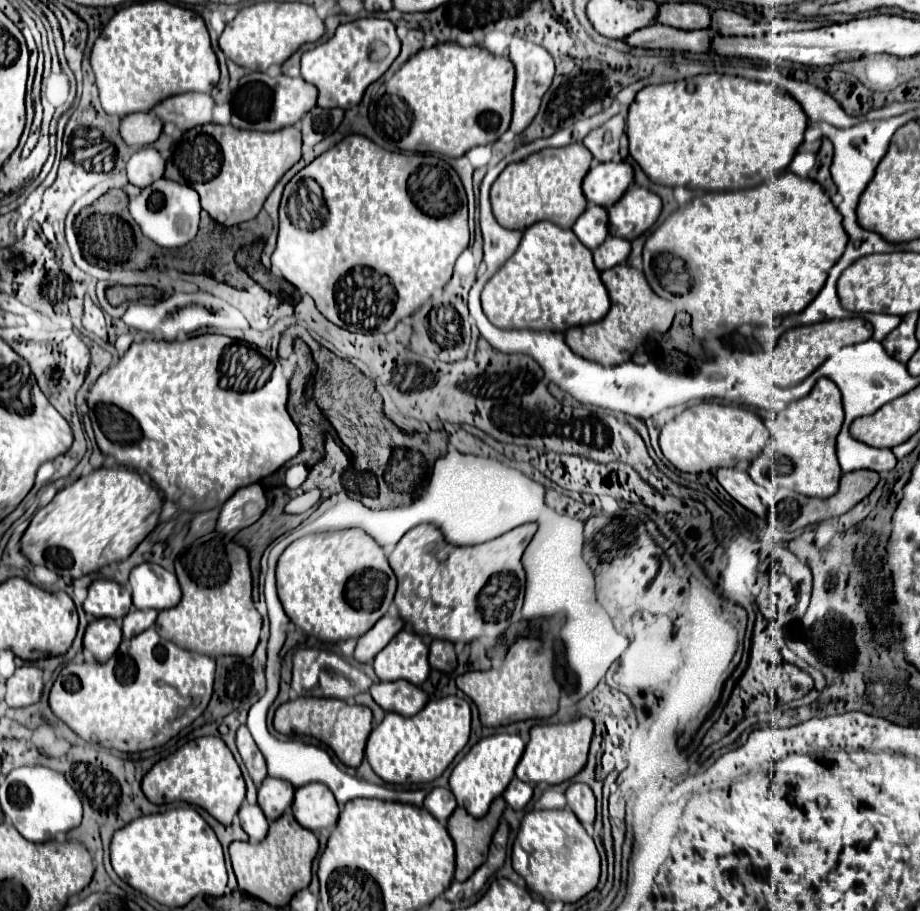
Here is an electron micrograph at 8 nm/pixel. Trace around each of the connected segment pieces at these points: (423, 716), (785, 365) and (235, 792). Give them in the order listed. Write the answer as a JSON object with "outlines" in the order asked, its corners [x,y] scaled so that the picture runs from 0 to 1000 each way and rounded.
{"outlines":[[[[498,764],[467,768],[452,786],[441,788],[422,782],[411,799],[404,801],[398,817],[398,834],[404,845],[424,861],[452,861],[474,856],[509,817],[511,773]]],[[[917,349],[917,351],[898,351],[889,356],[878,356],[878,358],[865,358],[854,362],[846,378],[843,384],[837,391],[835,408],[839,411],[839,417],[843,424],[865,424],[870,422],[876,413],[880,413],[898,393],[902,386],[926,380],[933,375],[941,375],[948,371],[948,356],[939,349]]],[[[220,808],[204,817],[200,817],[189,828],[176,832],[167,839],[167,843],[157,852],[154,867],[159,876],[167,883],[183,883],[183,880],[204,880],[220,885],[226,889],[237,902],[252,905],[263,878],[267,876],[267,861],[257,839],[252,825],[243,817],[239,808]]]]}

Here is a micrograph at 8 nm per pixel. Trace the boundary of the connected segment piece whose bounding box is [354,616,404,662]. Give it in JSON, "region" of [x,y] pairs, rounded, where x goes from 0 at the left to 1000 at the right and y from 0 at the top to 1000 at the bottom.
{"region":[[[415,676],[396,698],[389,700],[385,722],[389,727],[404,727],[407,720],[422,709],[422,705],[439,689],[439,681],[435,676]]]}

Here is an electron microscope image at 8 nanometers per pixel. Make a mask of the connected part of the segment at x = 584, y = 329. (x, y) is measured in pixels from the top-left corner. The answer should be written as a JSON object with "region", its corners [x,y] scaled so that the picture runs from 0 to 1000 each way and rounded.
{"region":[[[680,288],[672,290],[670,294],[657,296],[654,310],[665,329],[663,342],[652,353],[617,360],[613,364],[613,369],[615,369],[615,378],[628,391],[633,391],[637,395],[646,395],[657,402],[667,402],[667,400],[676,400],[676,397],[685,395],[691,380],[704,369],[704,364],[709,364],[709,362],[726,364],[726,360],[730,358],[730,351],[733,351],[733,345],[735,345],[735,336],[730,332],[717,327],[715,323],[711,323],[709,316],[704,314],[700,301],[696,296],[683,292]]]}

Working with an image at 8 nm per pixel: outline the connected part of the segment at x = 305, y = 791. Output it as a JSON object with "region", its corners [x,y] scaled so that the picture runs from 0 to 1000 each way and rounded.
{"region":[[[339,858],[339,861],[322,865],[317,889],[320,889],[322,900],[335,911],[343,911],[343,909],[363,911],[365,909],[367,880],[361,874],[359,865],[348,858]]]}

